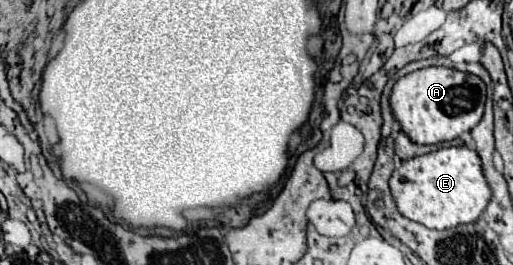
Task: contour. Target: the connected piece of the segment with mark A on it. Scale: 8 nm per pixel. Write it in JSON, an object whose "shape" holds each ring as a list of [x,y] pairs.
{"shape":[[[426,67],[412,71],[396,81],[390,95],[392,113],[402,131],[418,145],[452,141],[474,129],[484,113],[486,85],[480,77],[450,67]]]}

